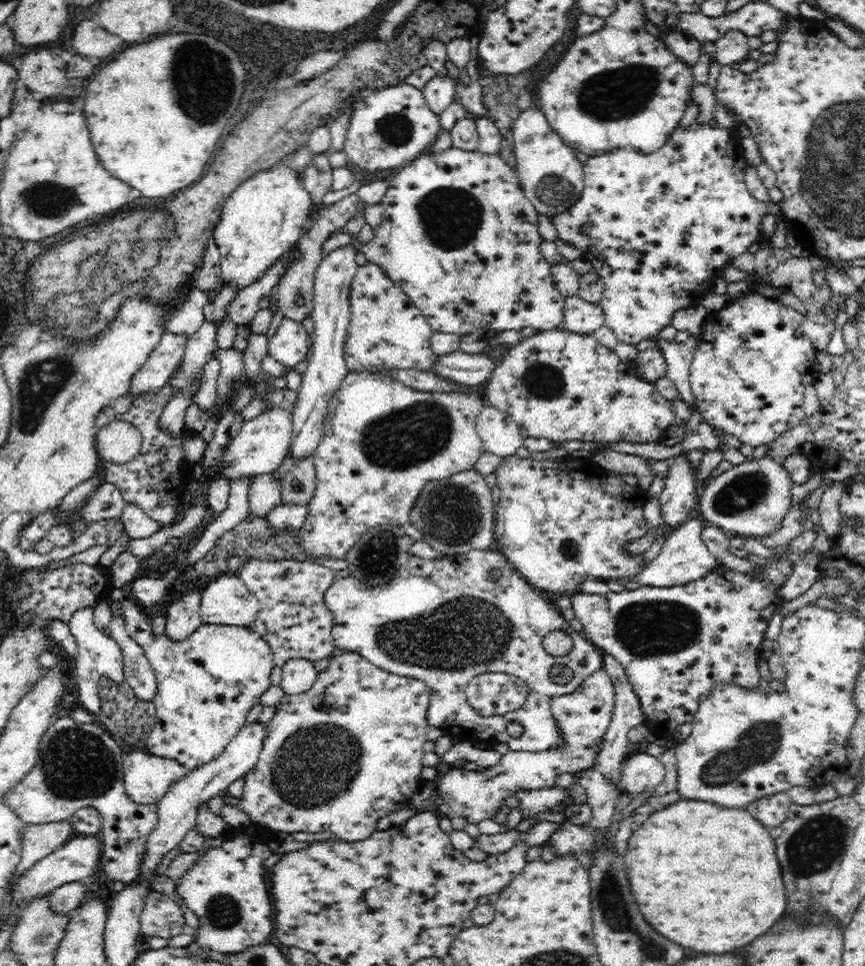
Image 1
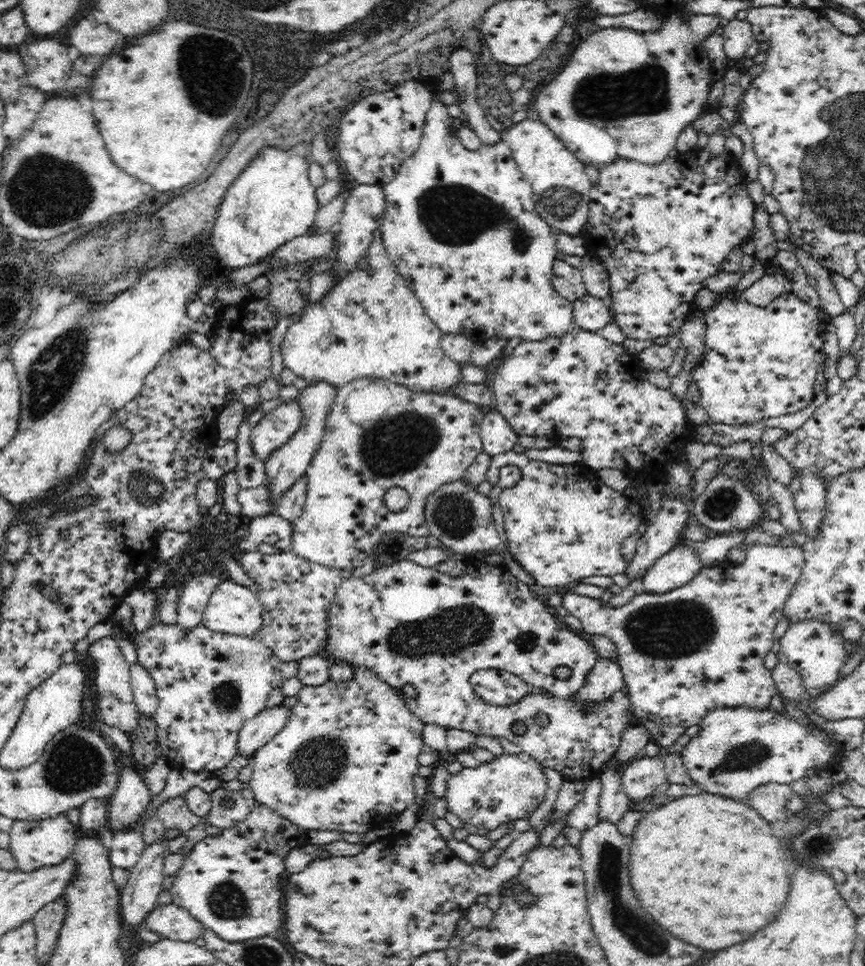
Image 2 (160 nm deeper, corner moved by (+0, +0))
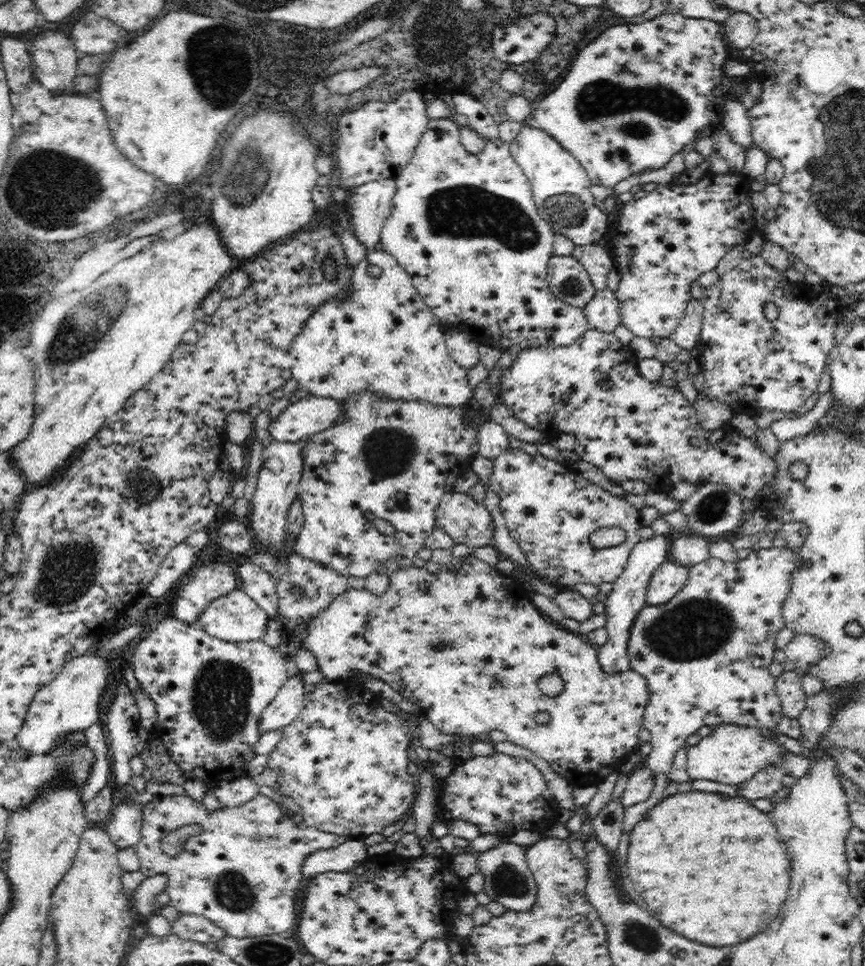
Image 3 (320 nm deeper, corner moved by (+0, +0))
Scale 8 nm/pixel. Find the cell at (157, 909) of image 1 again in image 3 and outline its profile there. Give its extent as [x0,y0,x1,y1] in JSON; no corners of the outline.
[172,913,227,945]

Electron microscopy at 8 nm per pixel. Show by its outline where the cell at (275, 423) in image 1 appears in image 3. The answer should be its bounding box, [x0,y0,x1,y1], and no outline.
[269,397,345,444]

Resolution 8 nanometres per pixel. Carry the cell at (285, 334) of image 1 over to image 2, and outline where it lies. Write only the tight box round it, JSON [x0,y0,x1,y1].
[280,229,465,396]

